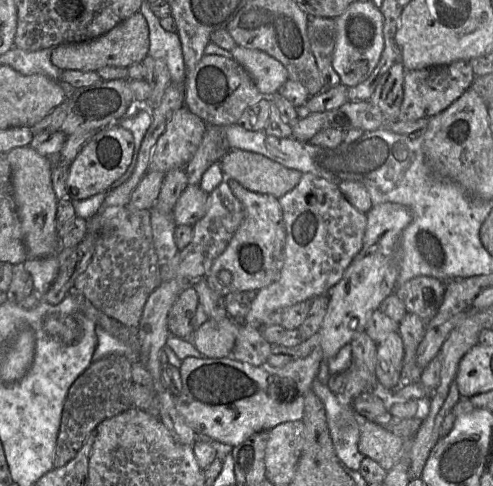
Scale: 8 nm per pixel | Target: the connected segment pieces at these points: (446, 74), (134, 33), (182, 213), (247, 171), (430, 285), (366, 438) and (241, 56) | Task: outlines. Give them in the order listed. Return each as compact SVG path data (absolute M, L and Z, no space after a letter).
M465 60L406 71L403 83L403 101L396 121L405 122L430 118L442 112L471 87L475 77L470 62Z
M137 12L102 36L79 43L56 46L51 52L51 62L64 70L97 72L104 67L125 67L141 63L149 52L149 28L144 16Z
M188 184L173 209L175 224L193 227L206 214L208 197L209 194L200 185Z
M229 149L218 161L225 179L234 179L248 190L280 198L292 190L303 173L263 155Z
M418 276L396 286L394 294L402 300L408 312L428 321L437 314L443 303L445 291L445 281Z
M367 420L360 427L358 450L385 469L390 470L398 460L403 439L385 426Z
M235 46L231 53L232 59L250 75L263 97L277 93L288 80L285 67L263 51Z

